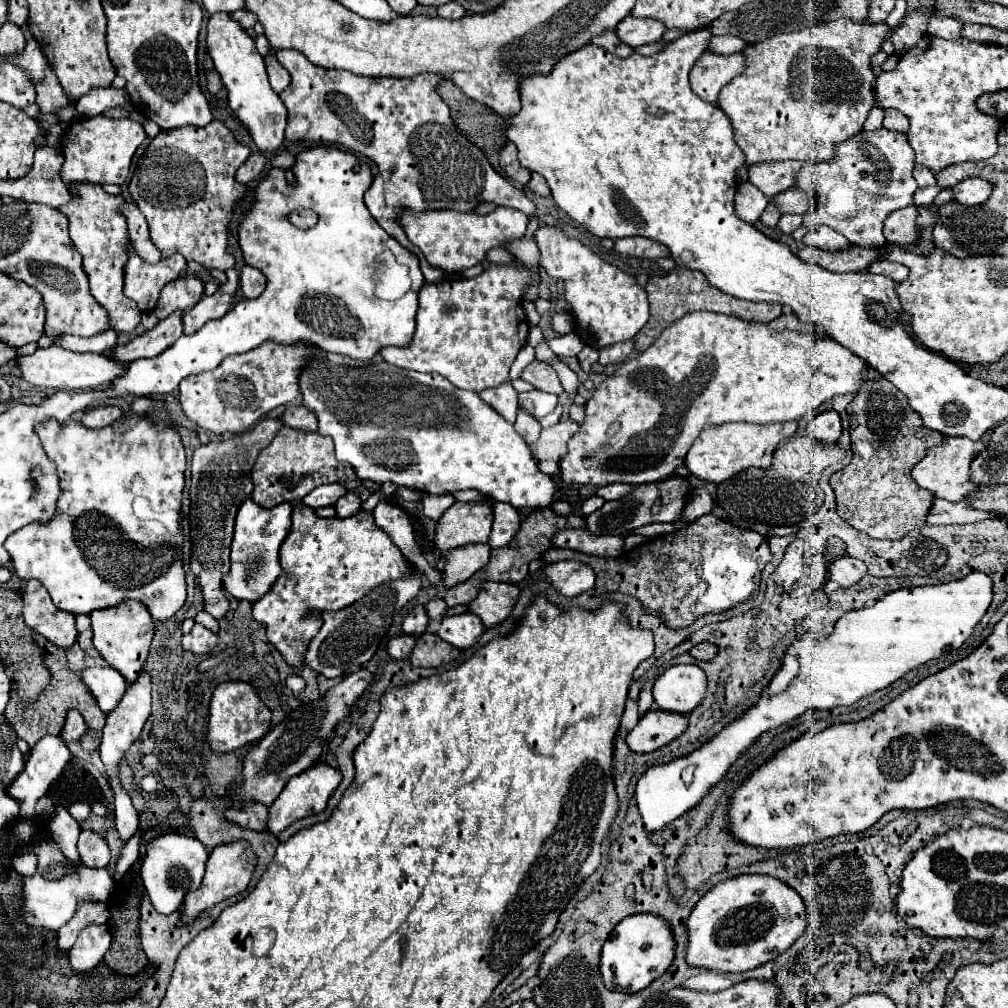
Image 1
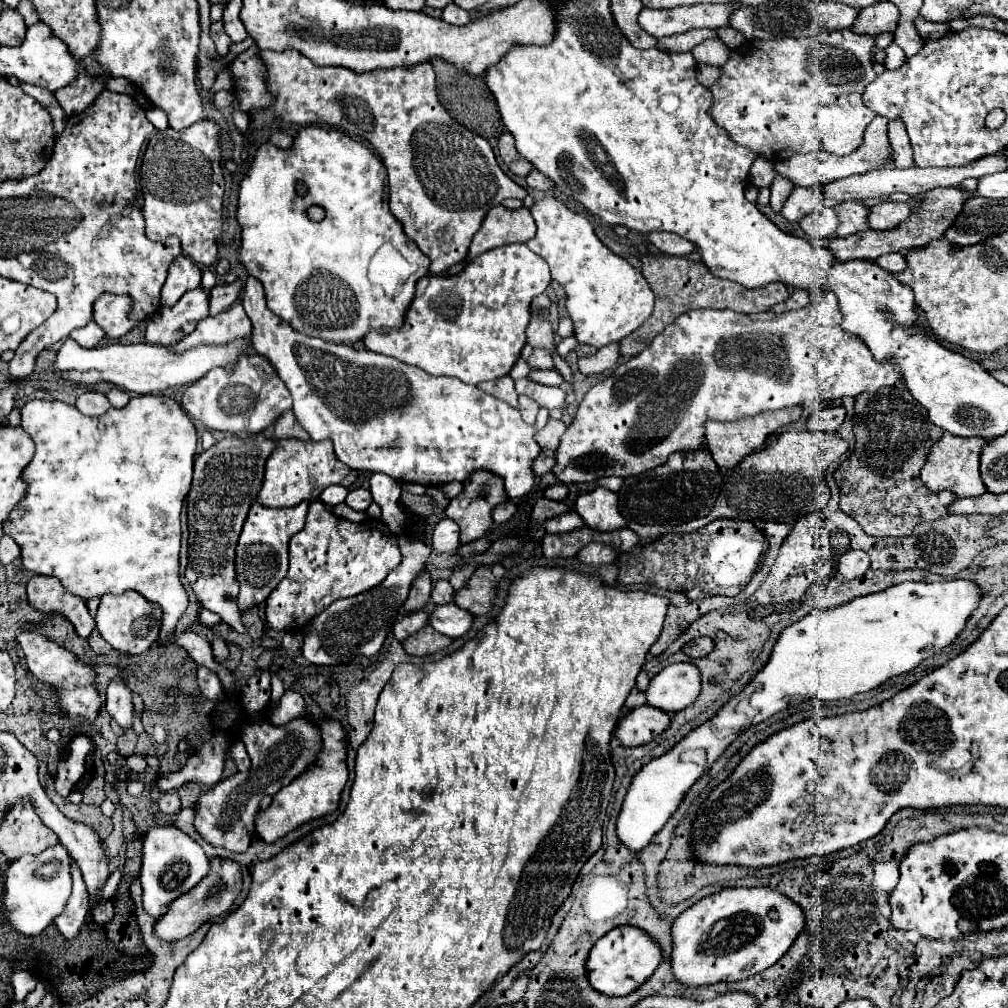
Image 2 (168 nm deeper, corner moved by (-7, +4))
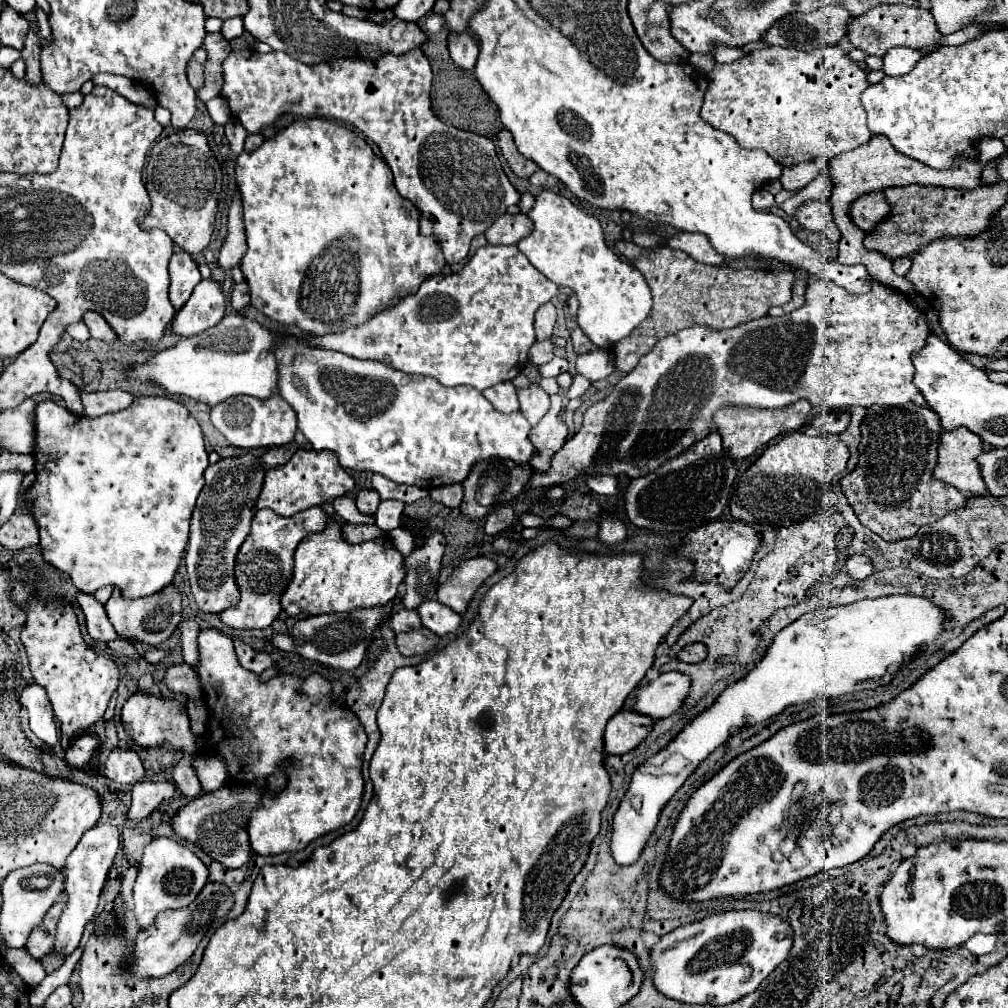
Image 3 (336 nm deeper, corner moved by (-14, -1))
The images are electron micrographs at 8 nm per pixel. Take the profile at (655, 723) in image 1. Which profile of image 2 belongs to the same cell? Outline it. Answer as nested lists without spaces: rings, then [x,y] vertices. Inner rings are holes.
[[[641,705],[625,715],[625,719],[615,729],[615,737],[619,737],[621,745],[625,747],[639,747],[657,739],[669,725],[669,713],[653,709],[651,705]]]

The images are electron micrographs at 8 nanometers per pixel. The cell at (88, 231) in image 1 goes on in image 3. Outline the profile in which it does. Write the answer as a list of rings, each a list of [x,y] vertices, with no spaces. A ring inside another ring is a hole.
[[[88,312],[84,314],[82,322],[88,326],[90,330],[90,336],[96,338],[96,340],[106,340],[106,342],[112,342],[116,338],[116,332],[110,328],[110,324],[98,314],[98,312]]]

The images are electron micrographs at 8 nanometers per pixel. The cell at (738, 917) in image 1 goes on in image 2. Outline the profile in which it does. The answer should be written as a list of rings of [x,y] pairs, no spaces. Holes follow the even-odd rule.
[[[725,887],[713,895],[703,897],[693,907],[683,911],[673,923],[673,975],[677,981],[701,987],[713,985],[717,981],[739,981],[747,979],[773,963],[777,963],[787,949],[793,945],[797,935],[805,925],[803,909],[785,899],[783,893],[777,893],[769,887]]]

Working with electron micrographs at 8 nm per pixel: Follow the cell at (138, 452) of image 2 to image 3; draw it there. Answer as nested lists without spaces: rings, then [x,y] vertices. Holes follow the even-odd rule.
[[[140,396],[134,398],[134,402],[112,414],[104,414],[98,418],[82,418],[66,408],[46,400],[40,402],[34,410],[36,414],[36,446],[34,446],[34,458],[36,458],[36,482],[32,484],[28,492],[28,504],[30,510],[36,518],[38,530],[40,530],[40,546],[44,550],[44,560],[50,562],[54,568],[66,572],[74,586],[84,592],[84,594],[94,594],[102,586],[116,586],[122,590],[126,598],[140,598],[140,596],[150,596],[156,594],[158,590],[166,588],[172,584],[174,574],[180,566],[180,558],[186,550],[188,534],[190,534],[190,518],[196,506],[196,498],[204,486],[204,470],[208,468],[208,454],[204,450],[204,440],[202,440],[202,430],[194,416],[176,400],[172,398],[160,398],[160,396]]]

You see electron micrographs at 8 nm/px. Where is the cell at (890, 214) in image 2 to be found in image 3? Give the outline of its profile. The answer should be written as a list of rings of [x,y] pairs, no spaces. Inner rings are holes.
[[[868,192],[850,204],[848,214],[862,232],[870,232],[882,218],[890,214],[890,206],[882,192]]]

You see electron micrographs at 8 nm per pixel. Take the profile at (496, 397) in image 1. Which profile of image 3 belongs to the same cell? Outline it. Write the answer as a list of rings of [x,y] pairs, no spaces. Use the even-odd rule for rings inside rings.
[[[512,382],[496,384],[488,390],[484,390],[482,394],[498,412],[516,412],[518,410],[518,396],[516,396],[516,388],[512,386]]]

